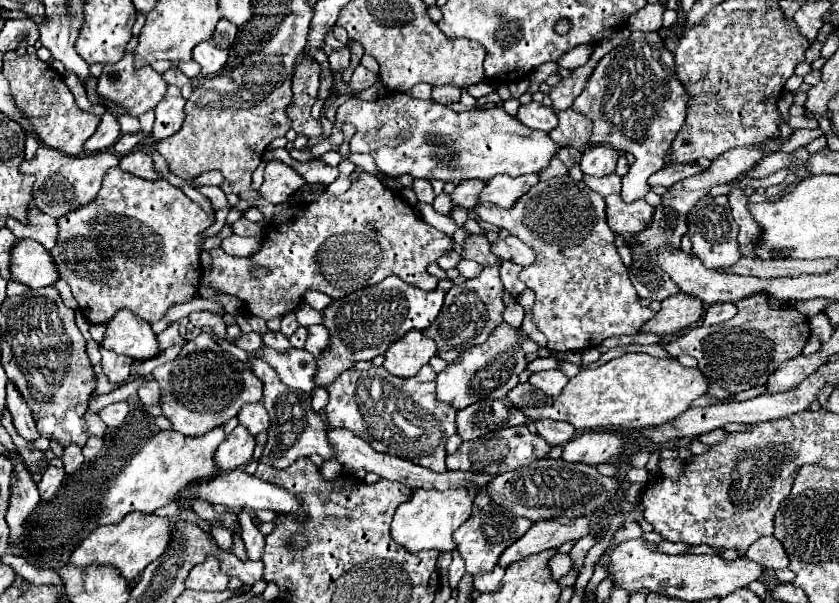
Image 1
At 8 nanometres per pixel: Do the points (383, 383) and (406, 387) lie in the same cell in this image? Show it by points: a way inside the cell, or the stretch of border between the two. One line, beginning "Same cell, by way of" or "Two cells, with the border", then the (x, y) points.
Same cell, by way of (394, 392)

